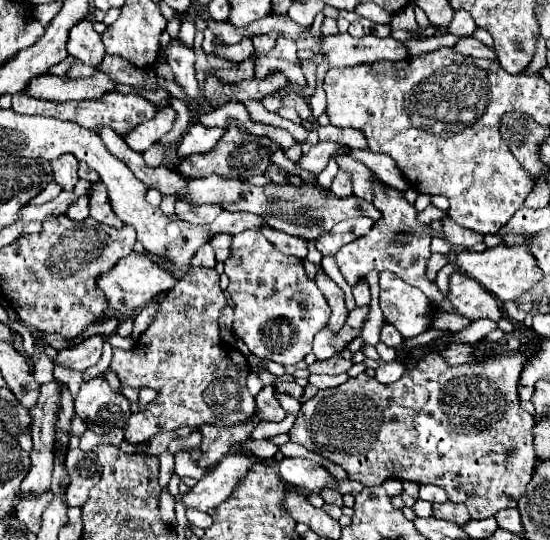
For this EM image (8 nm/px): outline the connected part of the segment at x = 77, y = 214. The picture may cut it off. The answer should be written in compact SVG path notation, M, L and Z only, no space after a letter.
M80 197L76 199L70 207L68 207L68 213L66 213L72 221L84 221L90 213L88 213L88 199L86 197Z

